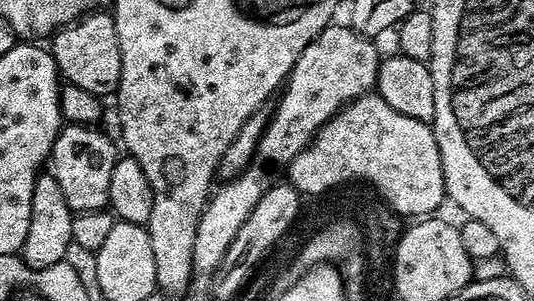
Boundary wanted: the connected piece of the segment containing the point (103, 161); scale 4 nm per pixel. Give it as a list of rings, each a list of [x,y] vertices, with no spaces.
[[[76,123],[64,126],[51,150],[49,160],[50,174],[55,176],[57,185],[61,185],[61,193],[65,193],[65,201],[73,213],[83,211],[102,211],[109,204],[109,177],[113,177],[113,165],[117,158],[111,139],[98,126],[82,127]]]

